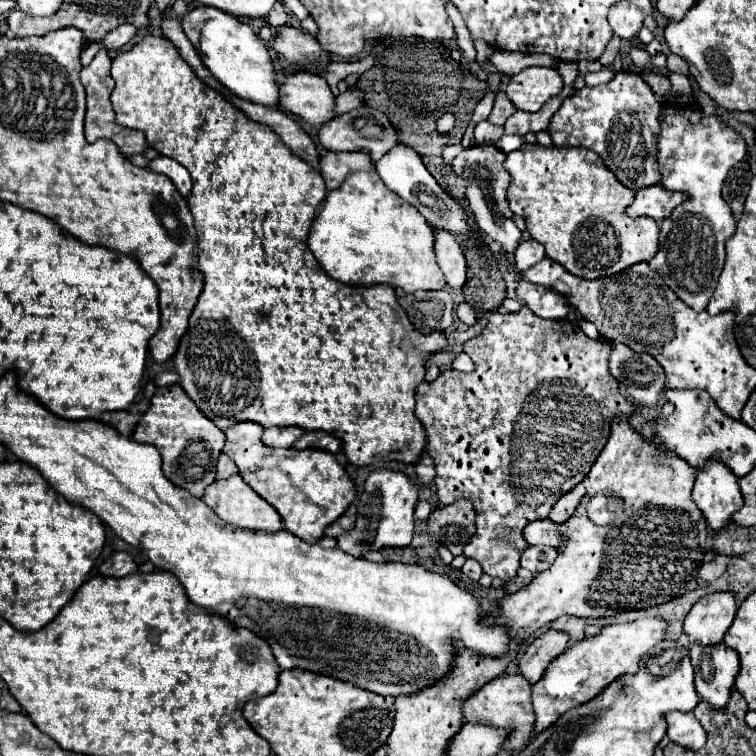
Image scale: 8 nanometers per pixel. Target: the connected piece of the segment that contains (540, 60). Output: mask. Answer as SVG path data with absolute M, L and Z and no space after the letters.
M495 49L491 55L491 63L497 67L497 71L505 75L517 75L521 69L531 67L531 65L541 65L541 67L559 67L561 61L549 55L525 55L525 53L509 53Z

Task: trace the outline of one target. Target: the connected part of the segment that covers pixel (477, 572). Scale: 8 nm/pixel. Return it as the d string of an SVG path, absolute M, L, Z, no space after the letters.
M467 559L465 565L461 567L461 571L463 571L463 575L467 575L471 581L479 581L479 577L483 575L481 565L479 565L477 561L473 561L473 559Z

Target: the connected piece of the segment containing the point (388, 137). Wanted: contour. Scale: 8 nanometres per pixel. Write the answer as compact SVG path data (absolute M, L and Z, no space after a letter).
M361 105L349 113L343 113L343 115L331 119L329 123L325 123L319 129L317 135L319 135L321 145L327 147L329 151L365 151L371 155L373 161L379 161L389 149L399 145L399 133L391 125L387 115L377 109L371 109L367 105Z

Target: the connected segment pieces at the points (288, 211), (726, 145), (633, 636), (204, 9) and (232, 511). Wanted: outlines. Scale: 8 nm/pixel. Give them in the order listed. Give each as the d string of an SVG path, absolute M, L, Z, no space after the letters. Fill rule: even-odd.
M147 35L137 45L133 45L129 51L119 53L111 61L111 77L115 81L115 89L111 93L111 105L115 111L115 119L123 127L139 129L145 133L149 145L157 149L161 155L167 155L175 161L179 161L193 179L193 191L189 195L189 207L195 217L195 229L197 229L197 249L199 259L197 267L203 277L203 291L197 299L197 305L189 317L189 329L181 339L181 345L175 353L175 369L179 373L179 383L185 389L185 393L195 401L195 405L201 409L203 415L207 415L219 429L227 429L229 425L235 425L237 421L257 421L263 427L287 427L297 425L301 429L323 429L329 431L343 441L343 451L355 467L371 465L377 453L387 451L401 451L403 459L407 463L417 461L417 453L425 449L427 435L423 425L415 417L415 389L425 381L425 355L435 351L445 351L449 343L445 341L445 335L435 331L431 335L421 335L419 331L413 331L405 309L397 303L395 289L387 283L377 285L345 285L341 281L335 281L321 269L319 261L313 257L313 253L307 247L309 229L315 219L315 207L325 199L325 183L323 177L307 165L301 157L297 157L277 133L273 133L271 127L251 121L241 109L237 109L225 95L221 95L217 89L203 85L203 81L195 75L195 71L185 63L179 49L167 39L167 37L155 37ZM347 387L355 387L355 391L347 391Z
M663 105L659 125L657 163L661 185L669 191L683 191L689 199L663 219L659 251L651 257L649 265L663 277L665 285L669 285L679 299L683 299L691 309L703 311L723 271L725 239L735 233L735 219L721 195L721 187L731 167L745 159L747 145L743 135L729 123L719 115L705 115L697 105Z
M641 617L629 623L607 625L599 635L587 637L565 649L557 659L553 659L545 671L545 675L533 685L533 709L537 715L535 731L541 733L553 721L557 721L565 711L589 701L599 693L605 685L617 679L623 673L637 673L639 661L643 655L651 653L657 643L661 643L667 635L669 621L663 617Z
M201 5L189 11L181 21L185 35L199 53L203 65L211 75L233 95L269 107L279 109L279 81L265 41L243 21L224 11Z
M233 475L229 479L223 481L215 481L213 485L209 485L209 489L205 489L203 501L225 521L231 523L235 527L243 527L243 529L261 529L261 531L281 531L283 529L283 519L281 515L277 515L277 511L265 503L239 475Z

